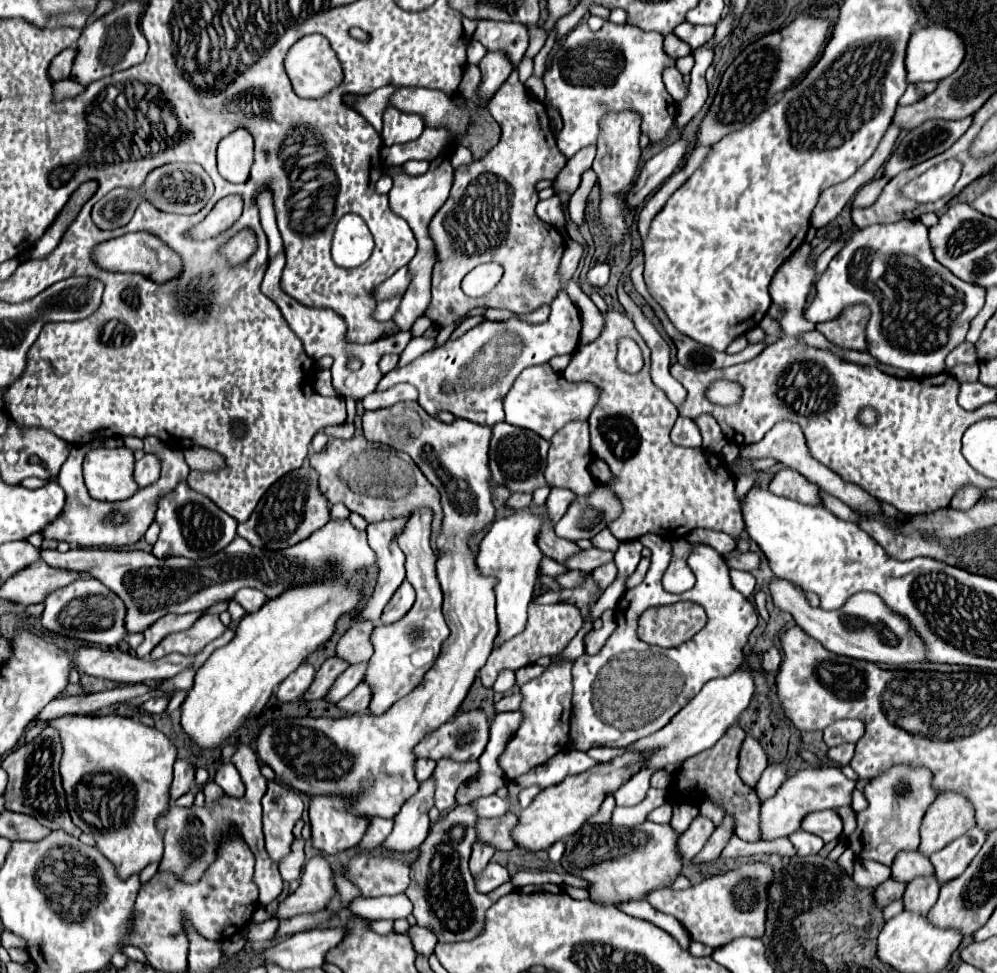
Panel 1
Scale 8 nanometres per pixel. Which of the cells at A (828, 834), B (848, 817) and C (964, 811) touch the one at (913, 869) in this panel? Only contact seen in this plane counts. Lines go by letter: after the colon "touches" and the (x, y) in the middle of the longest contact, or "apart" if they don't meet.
A: apart
B: apart
C: touches (922, 853)

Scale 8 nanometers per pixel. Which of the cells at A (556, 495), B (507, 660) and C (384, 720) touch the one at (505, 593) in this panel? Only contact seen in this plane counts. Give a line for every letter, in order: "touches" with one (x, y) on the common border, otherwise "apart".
A: touches (549, 513)
B: touches (522, 630)
C: touches (494, 595)

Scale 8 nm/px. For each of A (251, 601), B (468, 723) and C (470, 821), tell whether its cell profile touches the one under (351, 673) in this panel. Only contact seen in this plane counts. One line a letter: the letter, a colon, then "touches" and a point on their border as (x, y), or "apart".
A: apart
B: apart
C: apart

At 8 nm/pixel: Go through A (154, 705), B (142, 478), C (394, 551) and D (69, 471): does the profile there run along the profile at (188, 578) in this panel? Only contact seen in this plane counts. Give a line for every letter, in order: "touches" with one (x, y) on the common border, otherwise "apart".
A: apart
B: apart
C: touches (370, 547)
D: touches (104, 547)

